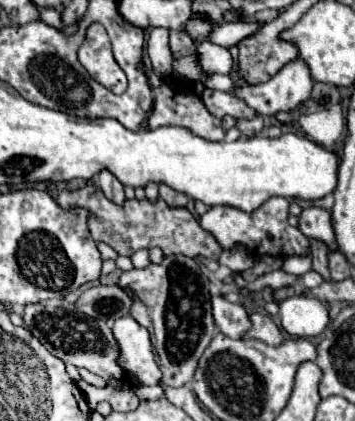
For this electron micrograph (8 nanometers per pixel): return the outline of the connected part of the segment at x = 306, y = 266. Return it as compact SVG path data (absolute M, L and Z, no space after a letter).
M287 257L285 261L283 261L283 271L285 273L293 273L293 275L303 275L303 273L307 273L309 269L311 269L311 263L309 263L311 259L309 257Z

